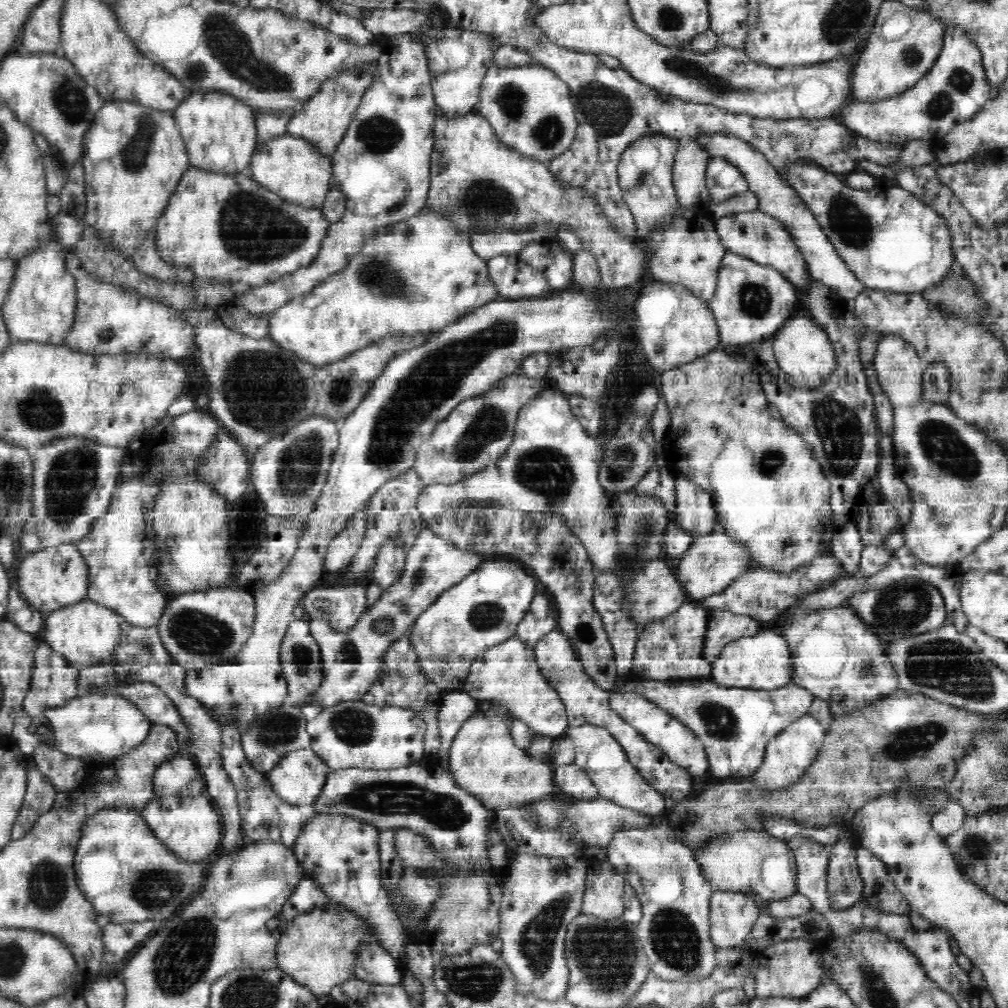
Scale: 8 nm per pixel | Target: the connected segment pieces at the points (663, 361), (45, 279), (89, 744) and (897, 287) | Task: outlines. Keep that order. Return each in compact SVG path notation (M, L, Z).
M652 281L642 287L635 302L634 328L646 359L654 369L666 373L666 370L673 370L701 358L722 344L718 341L717 322L708 302L678 283Z
M57 239L43 243L38 250L15 260L15 276L2 304L2 318L14 342L42 342L62 346L74 322L76 281L67 272L66 247Z
M113 691L78 694L61 707L46 709L42 716L47 721L53 748L82 758L88 764L116 762L118 756L142 744L152 726L151 720L134 703Z
M812 164L790 168L786 184L806 200L829 243L865 288L921 293L940 284L954 264L946 219L900 186L856 190L847 184L840 186L834 174Z

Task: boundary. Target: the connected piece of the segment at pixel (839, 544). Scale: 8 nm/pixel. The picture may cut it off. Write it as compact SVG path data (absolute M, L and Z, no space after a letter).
M846 524L844 527L839 527L832 537L830 551L836 558L841 559L845 575L866 577L861 576L861 570L859 570L863 545L856 525Z

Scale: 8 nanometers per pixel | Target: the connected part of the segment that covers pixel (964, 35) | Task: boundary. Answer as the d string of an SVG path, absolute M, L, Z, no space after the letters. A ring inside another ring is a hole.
M948 27L945 30L942 52L938 56L938 60L910 90L895 95L894 98L879 99L878 102L858 102L852 97L847 100L846 106L839 111L838 120L846 125L851 132L871 141L902 146L908 141L922 139L935 146L955 126L969 121L977 112L980 112L980 109L994 95L993 91L994 88L990 86L986 78L981 51L978 50L972 35L962 27Z

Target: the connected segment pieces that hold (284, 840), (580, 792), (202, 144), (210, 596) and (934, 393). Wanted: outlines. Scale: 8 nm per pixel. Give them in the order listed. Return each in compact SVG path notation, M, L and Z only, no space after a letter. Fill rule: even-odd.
M221 719L220 737L220 763L228 775L230 782L236 789L236 798L241 816L242 834L249 843L258 841L271 841L284 844L291 848L298 840L300 831L307 820L315 815L314 807L310 805L288 804L282 800L271 787L268 777L263 771L256 770L248 760L241 743L241 734L233 726L233 722Z
M575 762L569 765L553 764L553 783L566 799L588 801L599 798L599 790L587 772Z
M192 91L173 112L189 154L189 166L202 170L238 174L248 168L257 142L257 126L252 106L225 91Z
M230 586L182 594L174 600L169 597L156 627L162 645L176 663L187 670L202 670L232 661L252 636L254 621L253 595Z
M941 362L925 366L923 370L923 398L936 404L946 404L951 392L951 375Z

